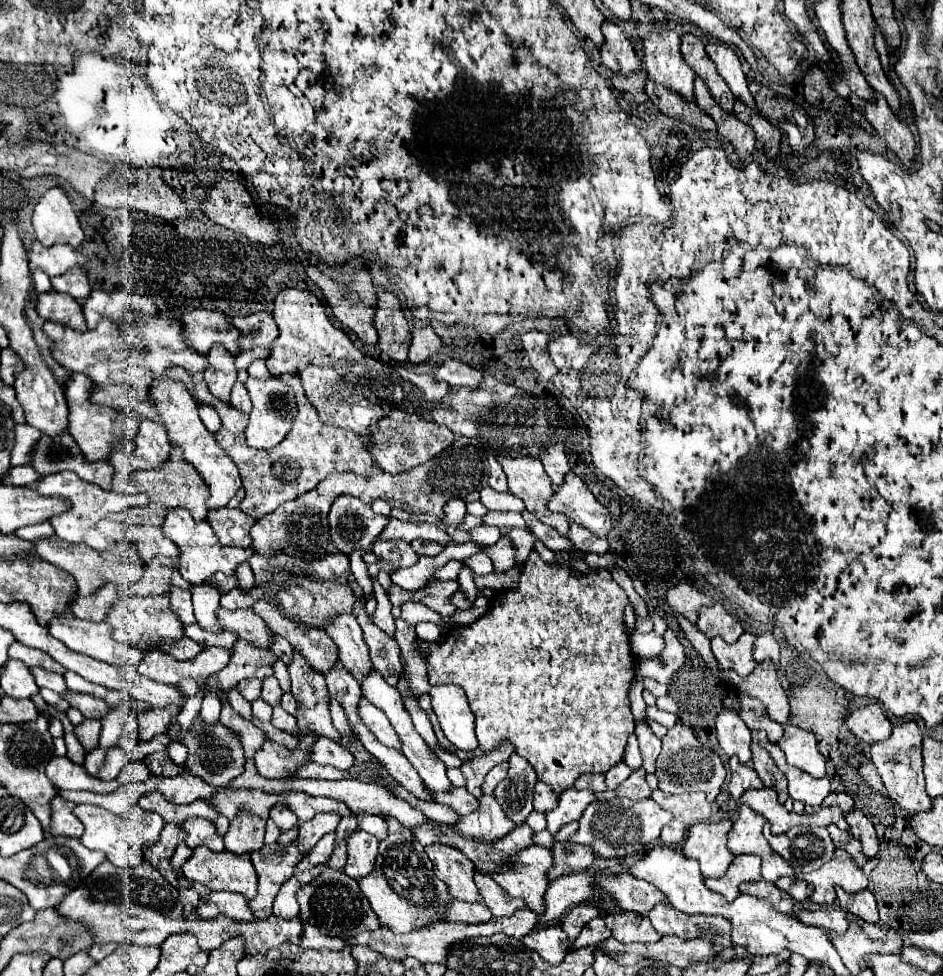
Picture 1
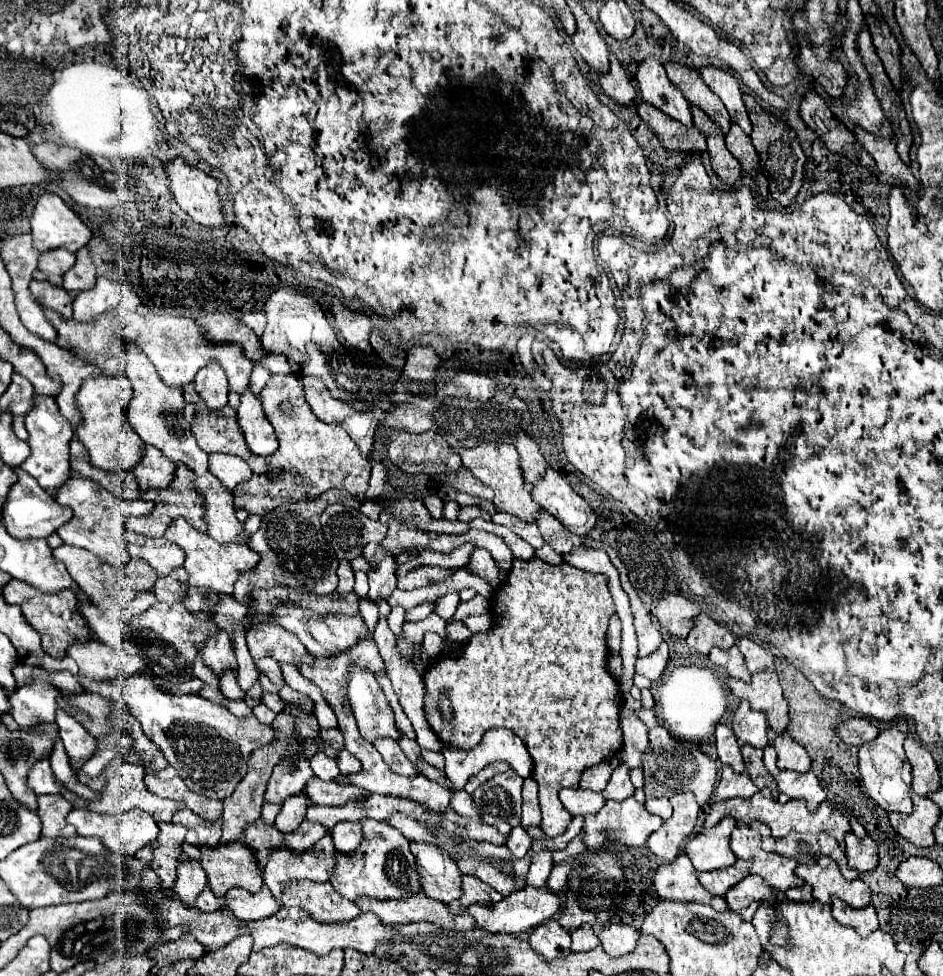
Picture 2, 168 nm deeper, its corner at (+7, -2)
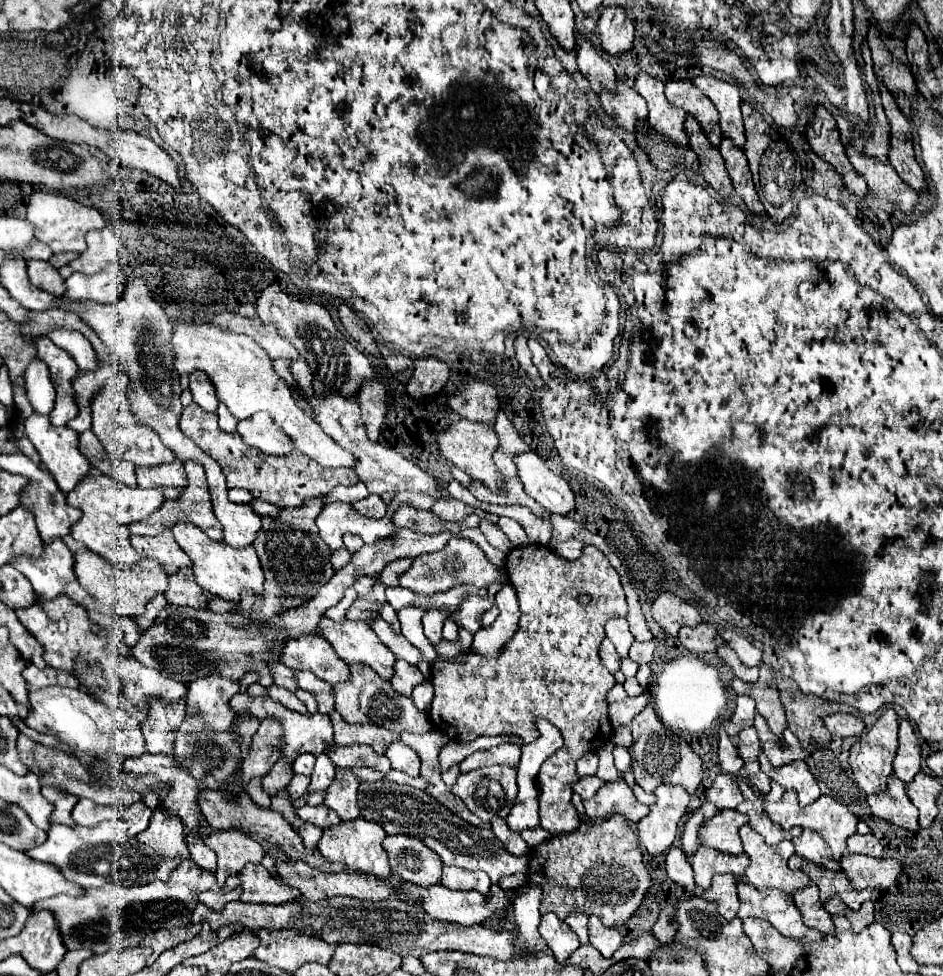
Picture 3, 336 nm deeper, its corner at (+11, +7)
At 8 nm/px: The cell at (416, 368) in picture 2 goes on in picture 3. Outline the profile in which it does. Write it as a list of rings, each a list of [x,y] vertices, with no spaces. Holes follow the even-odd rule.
[[[434,356],[416,358],[412,378],[406,382],[406,390],[412,398],[424,398],[440,392],[446,386],[450,368]]]

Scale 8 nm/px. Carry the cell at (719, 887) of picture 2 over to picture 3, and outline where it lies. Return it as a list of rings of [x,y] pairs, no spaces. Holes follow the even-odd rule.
[[[700,846],[698,852],[690,858],[690,864],[694,868],[696,886],[708,888],[716,874],[726,874],[726,872],[736,876],[744,874],[746,866],[750,864],[750,858],[746,854],[734,856],[734,854],[724,854],[724,852]]]

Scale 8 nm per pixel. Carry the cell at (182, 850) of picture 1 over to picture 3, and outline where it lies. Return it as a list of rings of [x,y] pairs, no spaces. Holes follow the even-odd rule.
[[[190,832],[186,836],[186,844],[188,844],[188,850],[190,850],[190,860],[198,868],[214,872],[214,868],[216,868],[216,856],[214,856],[214,852],[210,848],[206,848],[206,844],[200,838],[200,834],[192,834]]]

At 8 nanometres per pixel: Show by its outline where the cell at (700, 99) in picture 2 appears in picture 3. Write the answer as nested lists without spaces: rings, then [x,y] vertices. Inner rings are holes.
[[[668,80],[666,98],[674,106],[692,114],[714,146],[720,144],[722,130],[718,128],[718,110],[714,104],[710,104],[710,100],[706,100],[706,96],[702,96],[702,92],[698,92],[698,86],[692,84],[692,80]]]

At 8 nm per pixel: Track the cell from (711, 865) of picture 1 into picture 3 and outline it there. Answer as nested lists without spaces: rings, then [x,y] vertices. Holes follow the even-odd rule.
[[[720,810],[716,816],[706,820],[706,824],[702,824],[698,832],[698,844],[706,844],[728,854],[742,854],[738,836],[738,828],[742,824],[748,824],[748,816],[736,810]]]

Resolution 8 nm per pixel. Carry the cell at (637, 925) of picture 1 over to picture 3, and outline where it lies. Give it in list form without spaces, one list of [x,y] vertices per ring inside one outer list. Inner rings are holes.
[[[596,916],[588,918],[588,930],[590,930],[590,944],[600,950],[602,956],[612,956],[624,942],[624,936],[620,930],[606,928]]]

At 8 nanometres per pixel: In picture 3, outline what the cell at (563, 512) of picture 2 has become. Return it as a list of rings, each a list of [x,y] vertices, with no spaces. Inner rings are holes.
[[[524,452],[514,458],[518,466],[518,476],[524,490],[550,514],[566,516],[574,510],[574,492],[568,482],[556,476],[534,452]]]

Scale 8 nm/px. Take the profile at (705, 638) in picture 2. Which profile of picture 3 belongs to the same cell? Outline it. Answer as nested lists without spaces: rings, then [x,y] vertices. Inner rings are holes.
[[[702,622],[698,626],[692,626],[692,628],[688,628],[688,626],[682,628],[678,632],[678,638],[694,654],[716,652],[716,648],[724,644],[724,640],[718,634],[718,630],[712,624],[706,624],[706,622]]]

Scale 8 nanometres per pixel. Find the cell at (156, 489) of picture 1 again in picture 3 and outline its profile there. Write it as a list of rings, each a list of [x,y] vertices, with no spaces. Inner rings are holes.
[[[184,462],[184,468],[186,468],[186,476],[188,476],[188,484],[186,488],[182,490],[182,496],[178,500],[164,500],[162,508],[158,508],[158,512],[150,514],[148,518],[140,520],[140,522],[134,522],[130,524],[130,532],[132,534],[142,534],[142,536],[156,536],[160,534],[162,530],[168,530],[172,528],[176,522],[180,520],[188,520],[192,524],[196,524],[198,528],[202,528],[202,532],[206,532],[212,540],[222,540],[222,526],[220,522],[216,520],[214,512],[212,512],[212,500],[210,500],[210,494],[208,494],[208,488],[206,488],[206,476],[204,476],[204,468],[200,462]]]

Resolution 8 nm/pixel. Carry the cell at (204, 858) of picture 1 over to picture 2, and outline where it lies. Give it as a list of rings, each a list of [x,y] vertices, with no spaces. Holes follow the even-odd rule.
[[[242,841],[234,843],[220,843],[214,849],[202,849],[202,867],[208,873],[208,883],[214,895],[224,897],[228,889],[232,887],[244,887],[256,893],[264,881],[262,881],[262,869],[258,869],[258,861],[254,859],[254,851],[244,845]]]

